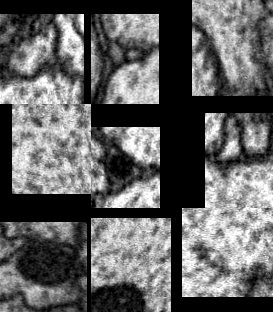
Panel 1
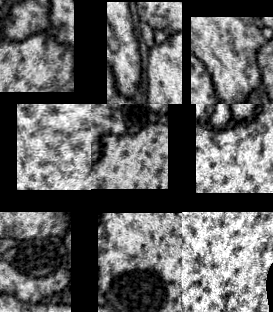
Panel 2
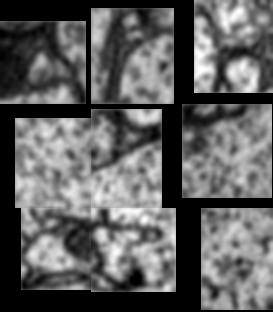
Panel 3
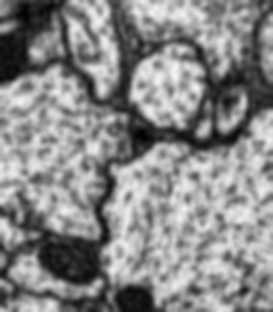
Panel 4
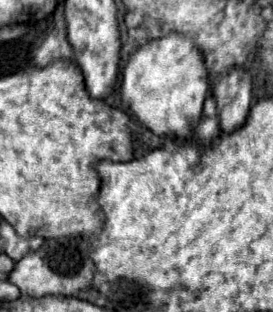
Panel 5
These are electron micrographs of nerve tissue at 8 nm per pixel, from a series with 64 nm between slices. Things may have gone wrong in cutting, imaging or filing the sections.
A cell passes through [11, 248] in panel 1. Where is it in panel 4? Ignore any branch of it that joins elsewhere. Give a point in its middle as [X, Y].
[10, 236]

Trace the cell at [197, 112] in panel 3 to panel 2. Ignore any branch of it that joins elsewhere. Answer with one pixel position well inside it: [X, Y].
[222, 115]

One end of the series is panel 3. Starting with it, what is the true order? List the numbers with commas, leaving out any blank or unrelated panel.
3, 5, 4, 2, 1

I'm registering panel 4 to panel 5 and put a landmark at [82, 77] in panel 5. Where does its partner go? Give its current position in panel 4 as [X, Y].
[87, 83]

